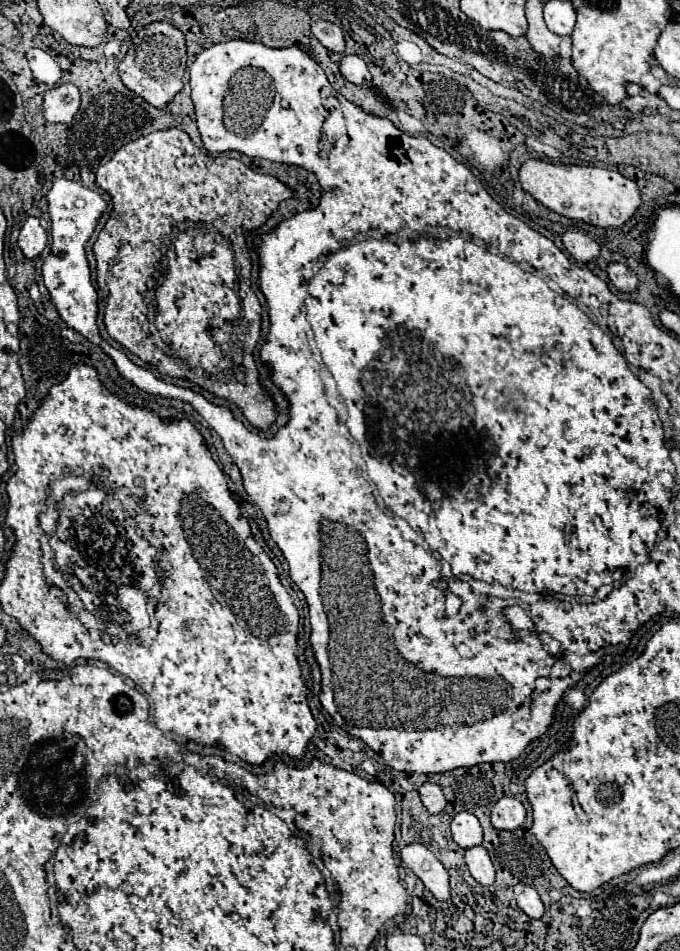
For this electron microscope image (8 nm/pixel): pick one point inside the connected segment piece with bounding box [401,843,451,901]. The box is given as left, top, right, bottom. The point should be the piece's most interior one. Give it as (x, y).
(423, 863)

